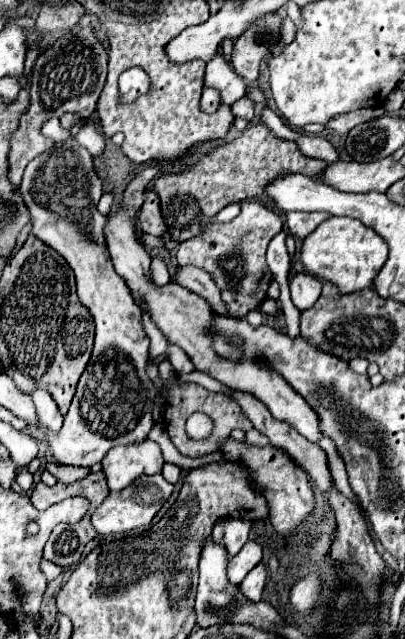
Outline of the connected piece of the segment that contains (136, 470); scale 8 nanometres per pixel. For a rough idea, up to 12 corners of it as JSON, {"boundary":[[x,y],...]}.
{"boundary":[[152,440],[110,448],[102,458],[108,488],[124,490],[164,460]]}

